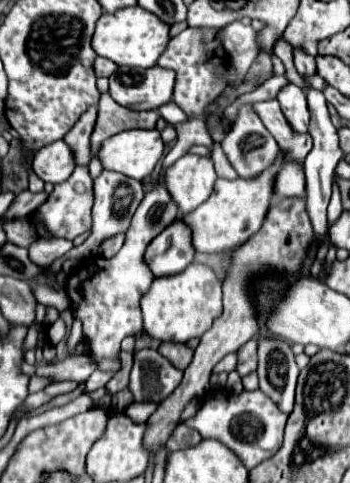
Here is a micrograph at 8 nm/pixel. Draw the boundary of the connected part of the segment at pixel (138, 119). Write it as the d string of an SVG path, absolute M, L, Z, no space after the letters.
M109 92L101 94L99 98L99 114L97 114L97 124L95 130L91 134L91 154L97 156L101 144L123 132L123 130L133 130L133 128L155 128L155 122L159 118L157 110L149 110L149 112L135 112L129 110L121 104L117 104Z

